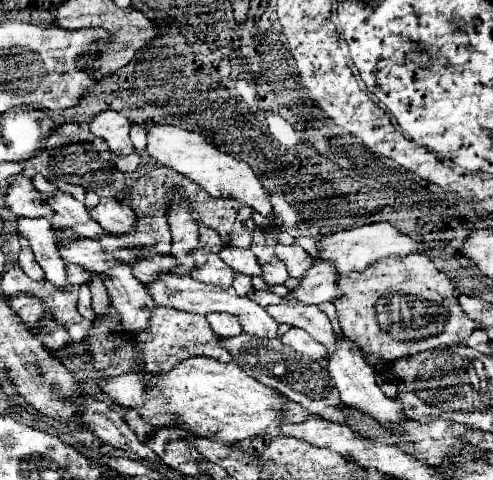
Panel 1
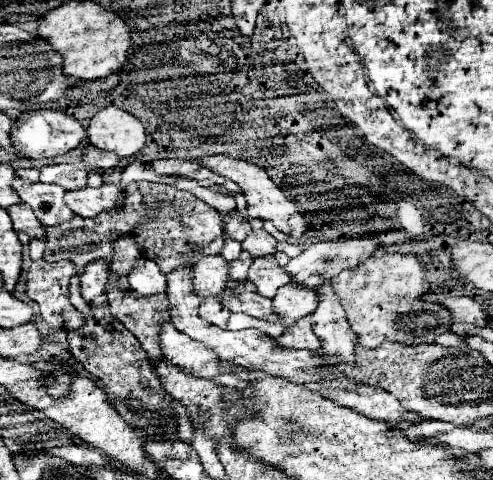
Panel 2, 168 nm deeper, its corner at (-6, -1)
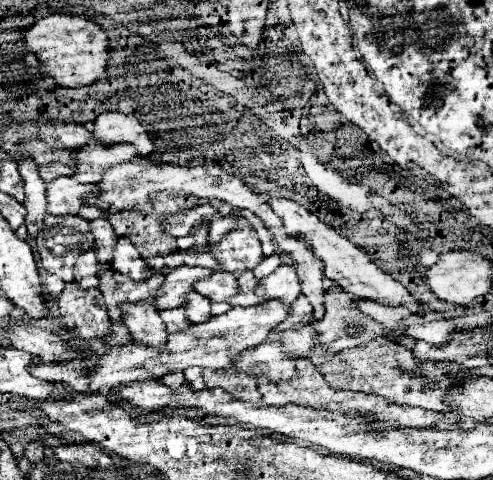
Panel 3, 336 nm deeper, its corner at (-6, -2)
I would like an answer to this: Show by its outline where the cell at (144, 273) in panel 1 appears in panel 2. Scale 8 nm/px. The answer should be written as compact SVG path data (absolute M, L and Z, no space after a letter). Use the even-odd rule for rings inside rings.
M130 234L118 236L110 270L120 276L128 276L130 268L134 268L134 262L138 262L140 258L142 258L142 250L138 248L136 240L130 238Z

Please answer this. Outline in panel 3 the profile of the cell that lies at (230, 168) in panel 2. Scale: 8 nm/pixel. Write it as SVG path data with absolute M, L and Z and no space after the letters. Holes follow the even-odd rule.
M270 197L268 199L272 209L284 219L284 227L288 233L298 233L312 249L312 253L324 263L324 276L332 281L340 281L340 283L350 283L352 293L360 293L362 299L372 299L380 305L390 305L390 307L408 307L412 313L422 315L424 311L420 311L418 301L408 293L408 289L398 283L392 275L384 273L382 269L376 267L376 263L368 257L368 253L360 247L356 247L354 243L350 243L346 237L340 237L330 225L322 223L314 213L310 213L306 207L288 201L288 199L276 199Z

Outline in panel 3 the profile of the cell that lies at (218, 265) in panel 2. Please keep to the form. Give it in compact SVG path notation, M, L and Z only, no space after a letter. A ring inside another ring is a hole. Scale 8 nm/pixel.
M186 265L170 271L154 295L154 307L158 311L180 307L180 303L184 301L184 293L188 293L196 281L208 275L210 271L204 267L186 267Z

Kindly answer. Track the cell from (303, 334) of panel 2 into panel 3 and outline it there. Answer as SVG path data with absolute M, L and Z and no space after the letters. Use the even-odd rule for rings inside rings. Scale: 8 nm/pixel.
M300 295L292 305L290 311L286 315L286 319L276 327L278 331L288 331L288 329L302 329L304 325L308 325L312 321L312 305L308 303L308 299L304 295Z

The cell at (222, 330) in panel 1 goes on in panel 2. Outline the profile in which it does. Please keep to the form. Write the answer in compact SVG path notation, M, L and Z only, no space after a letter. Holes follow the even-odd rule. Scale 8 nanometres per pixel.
M204 298L200 304L200 316L210 324L216 324L218 328L226 328L230 310L224 304L220 304L216 298Z

